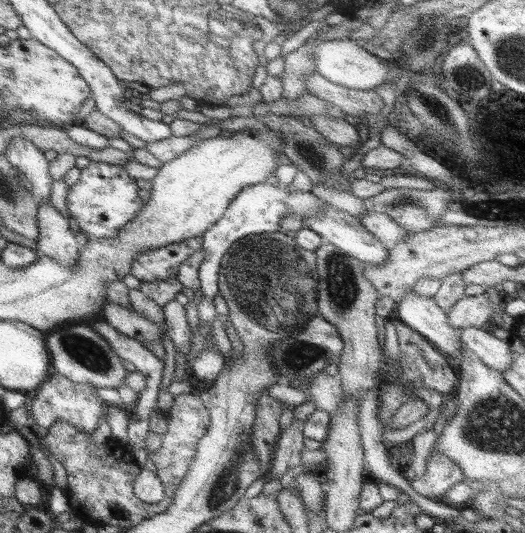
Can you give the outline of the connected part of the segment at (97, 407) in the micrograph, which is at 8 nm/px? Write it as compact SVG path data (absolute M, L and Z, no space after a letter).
M53 374L41 386L37 386L33 394L29 394L27 408L29 408L31 422L35 422L37 426L49 428L55 420L59 420L59 422L67 422L69 426L75 426L77 430L91 434L95 430L95 426L103 420L103 404L105 402L101 402L97 396L93 396L93 386L75 384L75 382L67 380L65 376Z

